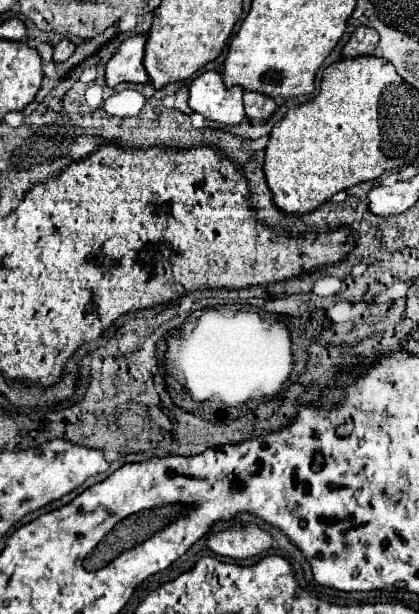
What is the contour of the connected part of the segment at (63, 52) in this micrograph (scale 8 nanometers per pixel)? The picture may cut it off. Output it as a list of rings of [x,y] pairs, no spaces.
[[[64,39],[56,45],[56,53],[54,53],[54,61],[68,61],[74,55],[74,43]]]

